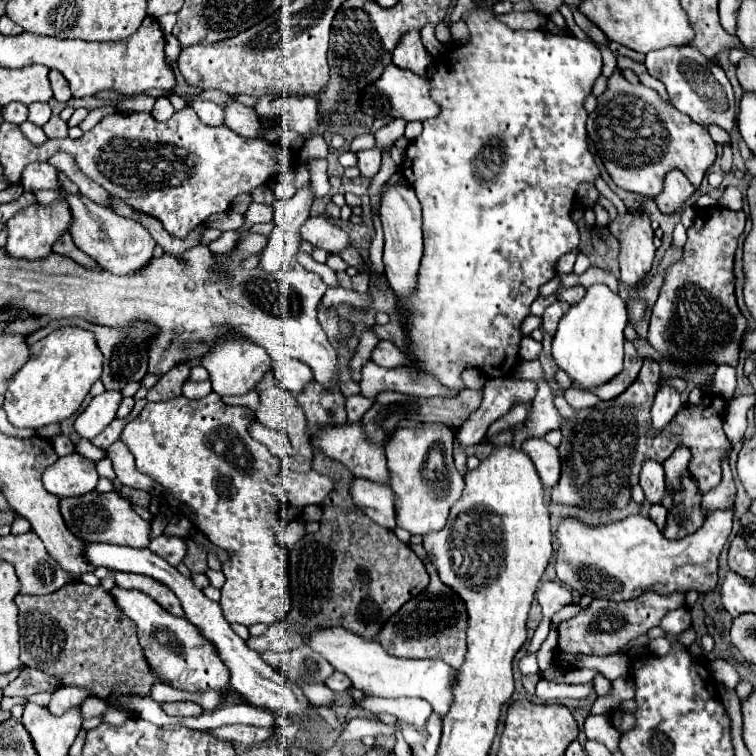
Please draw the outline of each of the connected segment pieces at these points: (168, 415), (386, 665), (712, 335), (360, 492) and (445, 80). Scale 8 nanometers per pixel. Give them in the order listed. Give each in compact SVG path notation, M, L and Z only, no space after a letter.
M211 392L207 394L205 398L201 400L189 400L185 396L179 396L179 398L173 398L173 400L167 400L167 402L147 402L147 406L143 408L143 412L133 420L129 422L125 428L123 428L123 434L121 434L121 440L131 448L133 456L135 456L135 464L137 464L137 470L151 476L155 482L159 482L165 490L169 490L179 502L191 506L191 510L195 512L195 518L193 518L193 524L219 548L227 550L230 557L228 561L222 563L222 572L225 575L226 581L221 589L221 608L223 615L227 616L227 622L231 624L243 624L243 626L253 626L257 622L263 622L263 624L273 624L273 622L279 622L285 618L285 614L289 612L291 608L291 598L289 598L289 551L279 544L277 536L281 534L283 530L283 524L279 520L279 506L281 506L281 500L295 500L295 508L303 510L307 504L321 504L323 498L331 492L333 488L333 480L329 480L327 476L323 474L317 474L317 472L307 472L307 474L297 474L297 472L283 472L281 468L281 460L265 446L261 444L259 440L253 440L253 436L249 436L249 424L255 420L255 414L245 408L245 406L227 406L221 402L221 396L217 392Z
M315 628L303 636L305 644L319 652L329 664L347 674L355 688L363 690L369 696L417 696L425 698L433 710L441 716L447 714L449 704L453 700L455 676L451 676L451 668L441 660L403 660L387 654L377 640L361 640L355 632L347 628Z
M705 208L699 210L695 216L695 224L687 232L687 244L683 248L683 260L673 264L667 270L665 284L661 288L661 294L651 310L649 320L649 332L647 340L649 344L659 350L665 358L675 362L715 362L715 364L731 364L737 366L739 360L739 344L743 338L743 332L747 330L745 316L737 308L735 300L735 250L737 240L745 228L745 212L733 212L727 208Z
M353 478L349 486L353 504L383 528L395 528L395 496L389 486L371 480Z
M475 10L469 14L467 18L467 26L469 26L469 32L471 32L471 40L469 44L465 46L457 46L453 50L447 52L447 58L441 58L437 62L437 74L431 78L431 96L433 100L441 106L441 114L435 116L435 118L429 118L423 122L423 132L421 136L417 136L409 146L407 146L407 156L403 160L403 164L399 168L407 168L407 180L413 180L417 182L417 198L423 206L423 238L425 238L425 252L423 252L423 260L421 260L421 268L417 272L417 288L413 290L413 300L409 300L409 304L401 304L401 300L397 300L397 310L403 314L403 322L407 326L407 346L409 346L409 362L411 366L415 368L421 368L421 372L429 372L429 376L437 376L437 380L441 380L441 384L445 384L445 388L453 390L453 392L461 392L465 390L465 384L461 380L461 372L463 370L469 370L469 368L477 368L485 374L489 372L495 372L495 376L511 376L513 370L519 366L519 342L521 342L521 322L525 320L525 316L529 314L529 308L533 304L533 300L539 296L539 288L549 282L557 272L555 272L555 266L557 266L557 260L571 252L573 248L579 246L579 230L577 230L577 224L571 220L571 204L573 204L573 198L575 198L575 192L577 192L577 186L581 182L595 182L595 178L599 176L599 168L595 164L595 158L593 154L589 152L587 148L587 130L585 130L585 120L587 120L587 112L583 108L583 100L585 96L591 94L591 88L593 88L593 82L599 78L601 74L601 52L595 44L591 42L585 42L585 40L579 40L575 36L557 36L557 34L551 34L547 30L511 30L507 28L505 24L501 24L495 16L493 16L493 10Z

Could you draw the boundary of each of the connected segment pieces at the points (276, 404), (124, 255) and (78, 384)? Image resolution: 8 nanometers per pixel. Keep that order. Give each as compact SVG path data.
M279 384L263 390L259 394L259 410L257 416L261 424L273 428L277 432L285 432L291 444L307 458L311 458L311 444L307 436L307 420L303 410L297 406L295 396L289 394Z
M61 190L61 194L71 204L73 212L73 224L71 224L71 238L79 250L89 254L101 268L115 272L115 274L131 274L139 268L143 268L153 258L155 240L149 236L149 232L135 220L121 218L109 208L103 208L101 204L89 200L81 194L71 194L67 190Z
M63 326L31 344L31 360L7 384L3 410L17 428L39 428L61 422L79 410L89 388L101 378L103 356L89 330Z

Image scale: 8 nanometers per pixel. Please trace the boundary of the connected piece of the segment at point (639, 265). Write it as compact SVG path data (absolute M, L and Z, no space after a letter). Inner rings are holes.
M639 208L635 214L629 210L619 214L609 232L619 240L620 281L629 290L635 290L637 282L651 268L655 258L653 246L653 228L649 224L649 216Z

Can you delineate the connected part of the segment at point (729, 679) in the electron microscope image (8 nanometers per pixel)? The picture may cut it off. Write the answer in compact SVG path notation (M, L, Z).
M721 658L713 660L713 662L709 664L709 670L711 670L711 674L713 674L715 680L719 680L719 682L723 682L727 688L735 690L737 682L739 682L739 674L735 672L735 668L733 668L727 660L721 660Z

